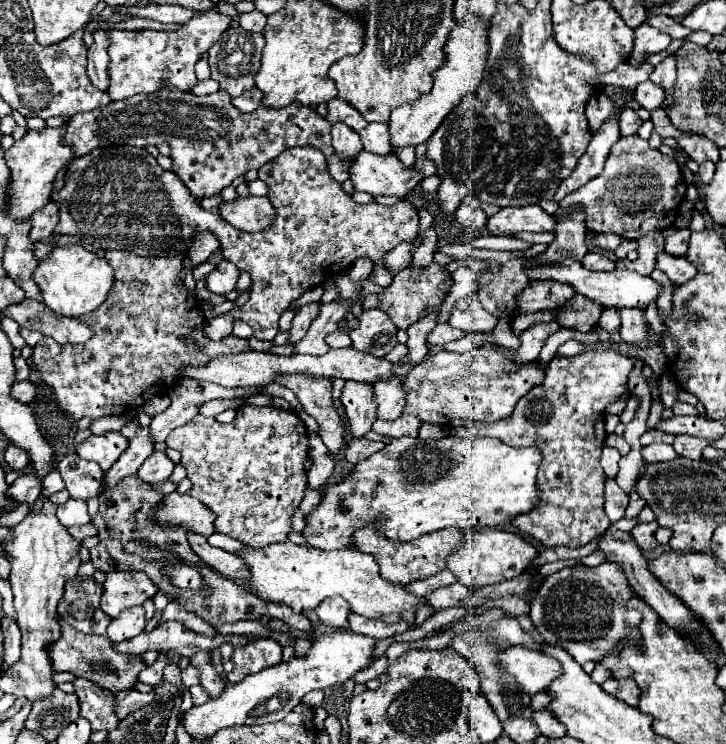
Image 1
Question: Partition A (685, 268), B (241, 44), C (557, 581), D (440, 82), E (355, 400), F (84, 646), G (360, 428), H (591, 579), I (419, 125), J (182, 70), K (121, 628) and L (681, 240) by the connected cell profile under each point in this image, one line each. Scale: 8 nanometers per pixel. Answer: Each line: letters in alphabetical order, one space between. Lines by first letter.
A
B
C H
D I
E G
F
J
K
L

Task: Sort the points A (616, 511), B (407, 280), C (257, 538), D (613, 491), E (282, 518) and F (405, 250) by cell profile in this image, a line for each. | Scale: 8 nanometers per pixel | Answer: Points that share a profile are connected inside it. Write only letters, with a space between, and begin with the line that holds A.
A D
B
C E
F

